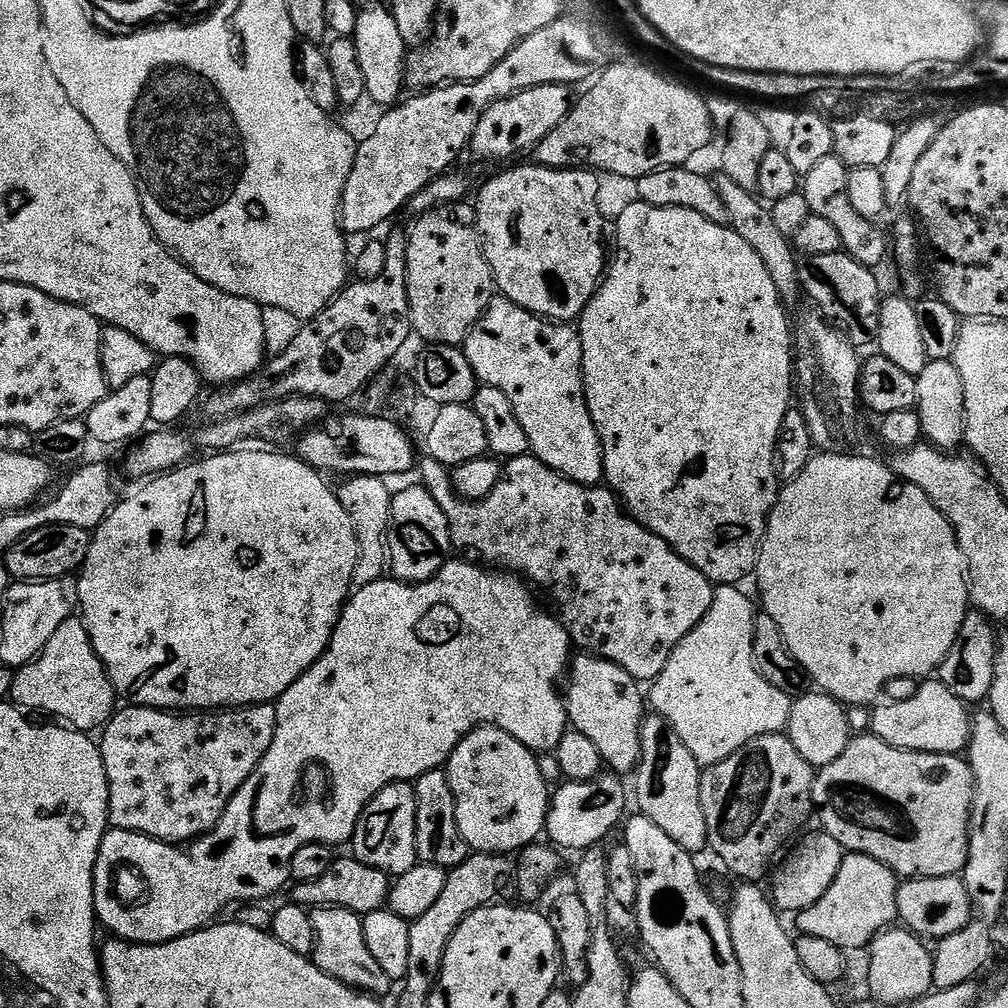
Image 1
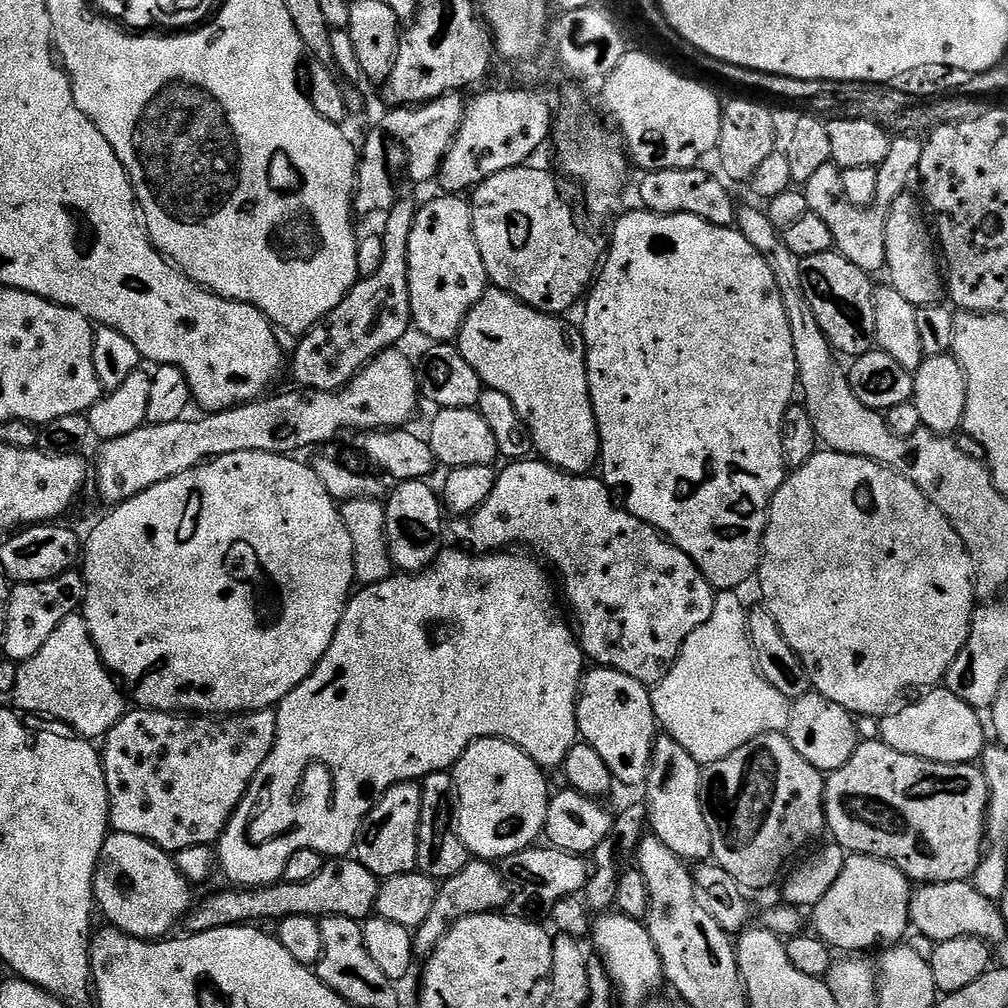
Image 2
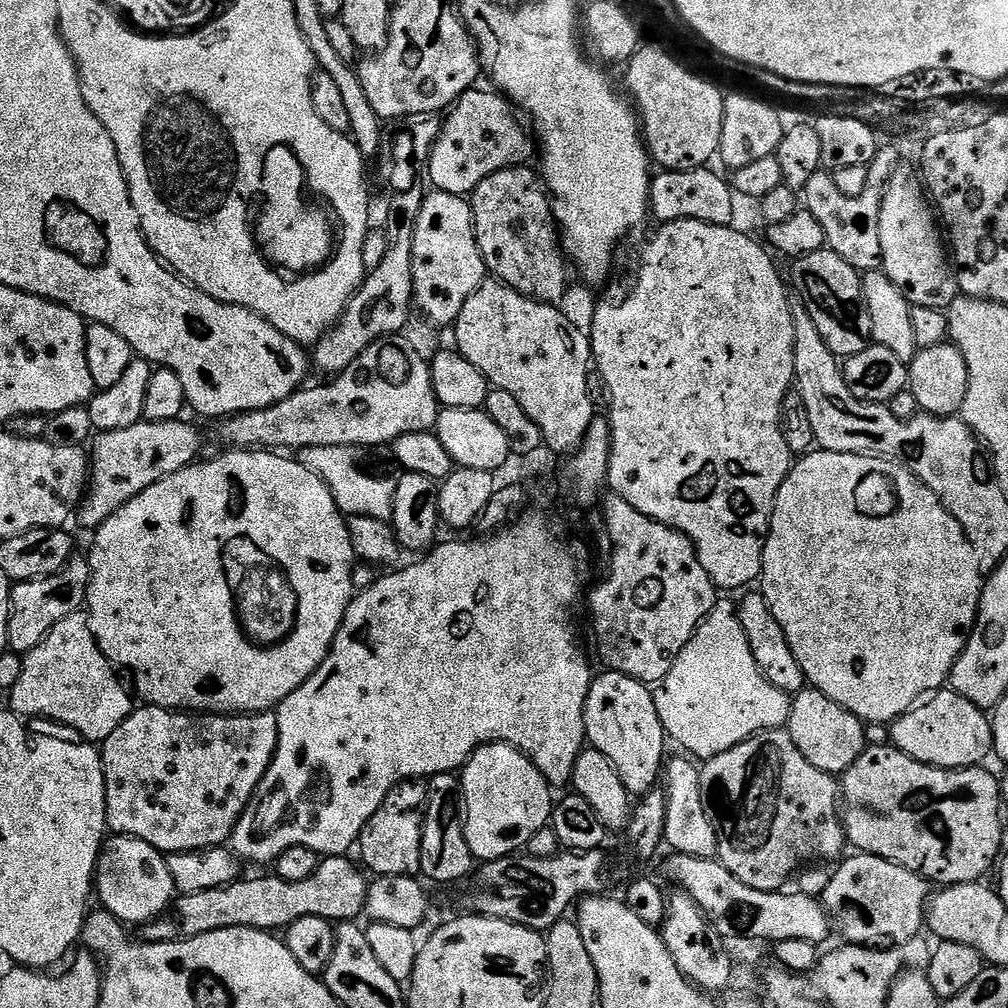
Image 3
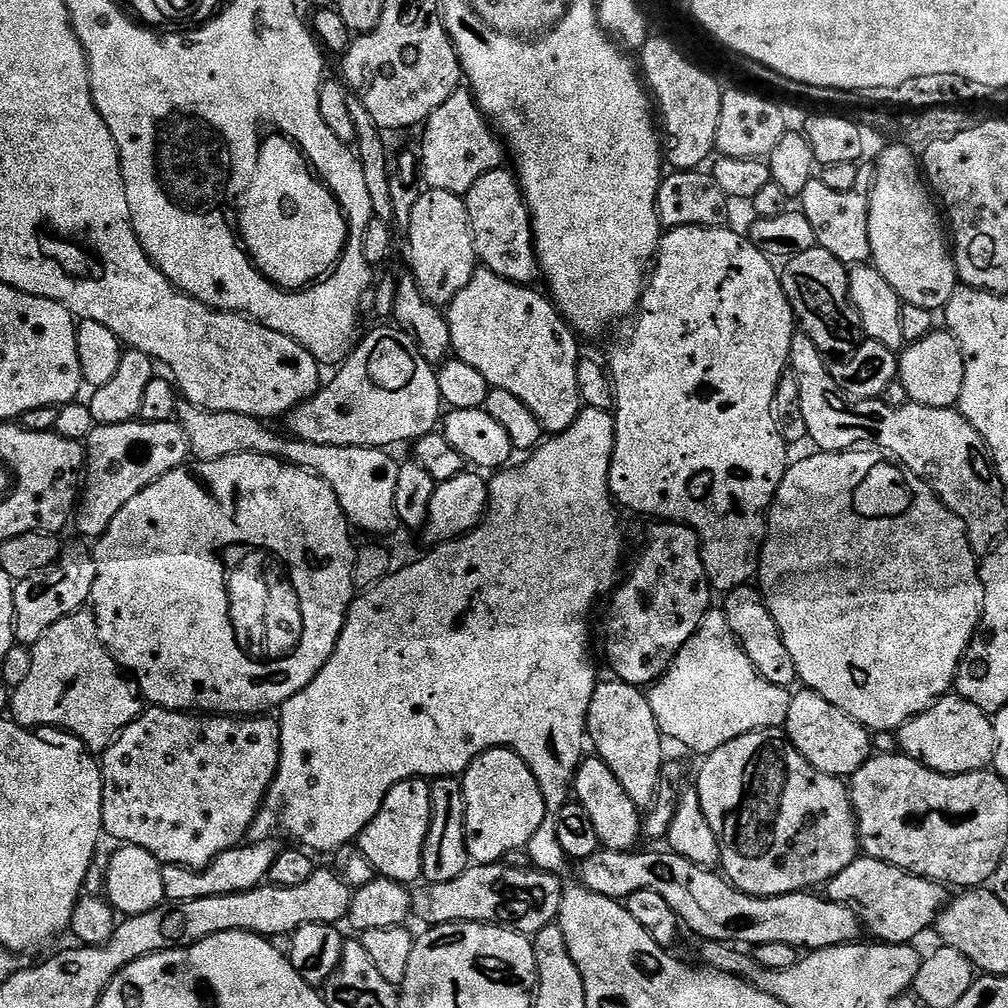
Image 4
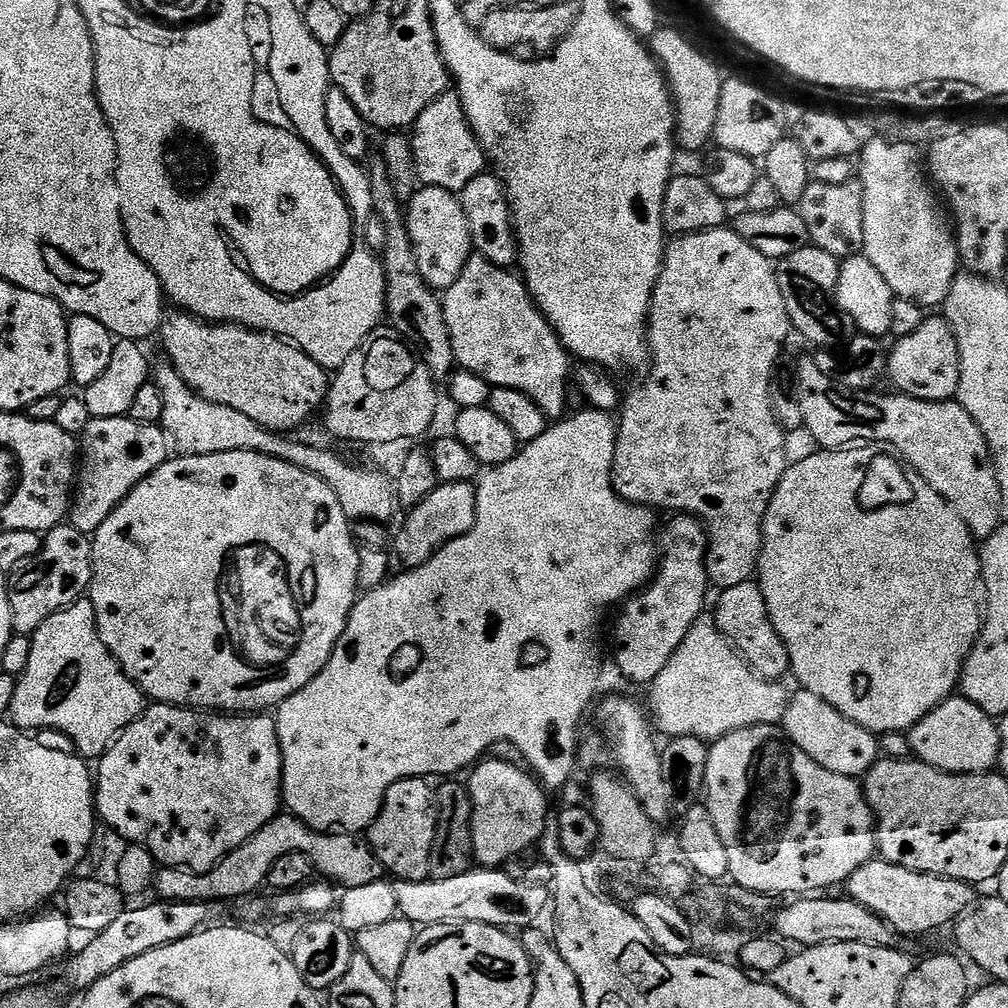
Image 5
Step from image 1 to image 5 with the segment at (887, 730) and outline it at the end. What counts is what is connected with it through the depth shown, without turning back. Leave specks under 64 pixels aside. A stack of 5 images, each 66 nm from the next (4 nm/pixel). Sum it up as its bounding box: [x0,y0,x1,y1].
[906,694,1000,776]

